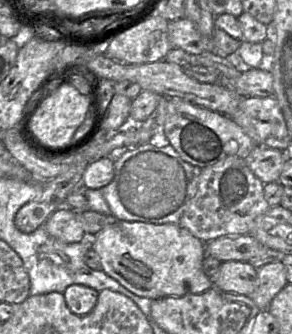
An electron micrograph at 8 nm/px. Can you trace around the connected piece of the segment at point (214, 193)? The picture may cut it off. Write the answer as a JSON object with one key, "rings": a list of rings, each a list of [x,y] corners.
{"rings":[[[229,156],[202,169],[198,191],[191,199],[178,224],[206,243],[221,236],[248,234],[253,228],[255,219],[269,208],[264,198],[264,183],[248,168],[244,158]]]}

